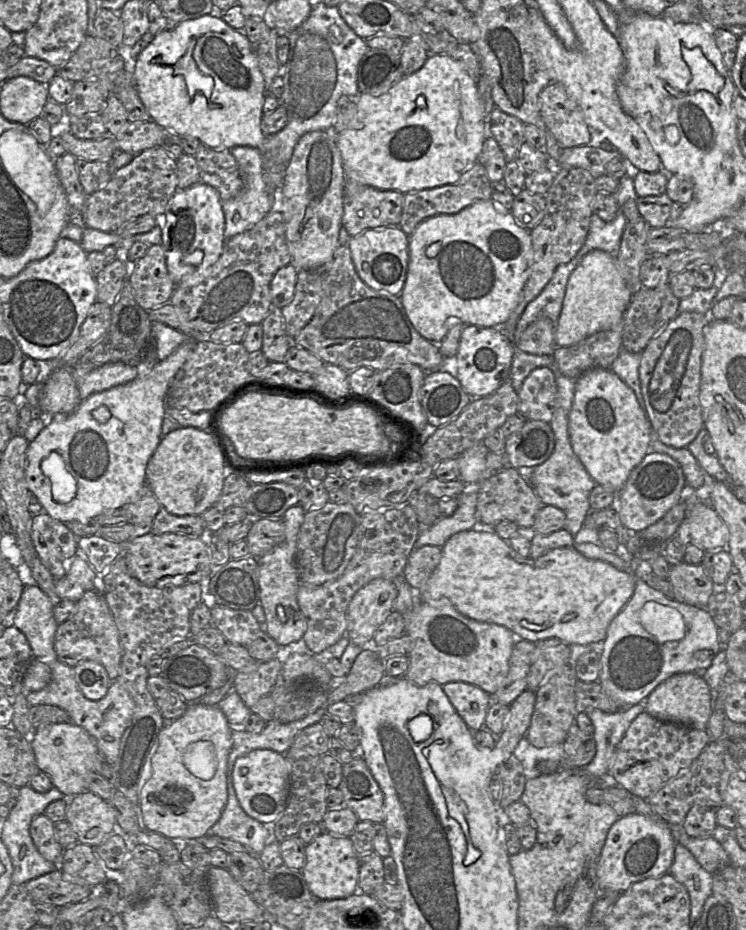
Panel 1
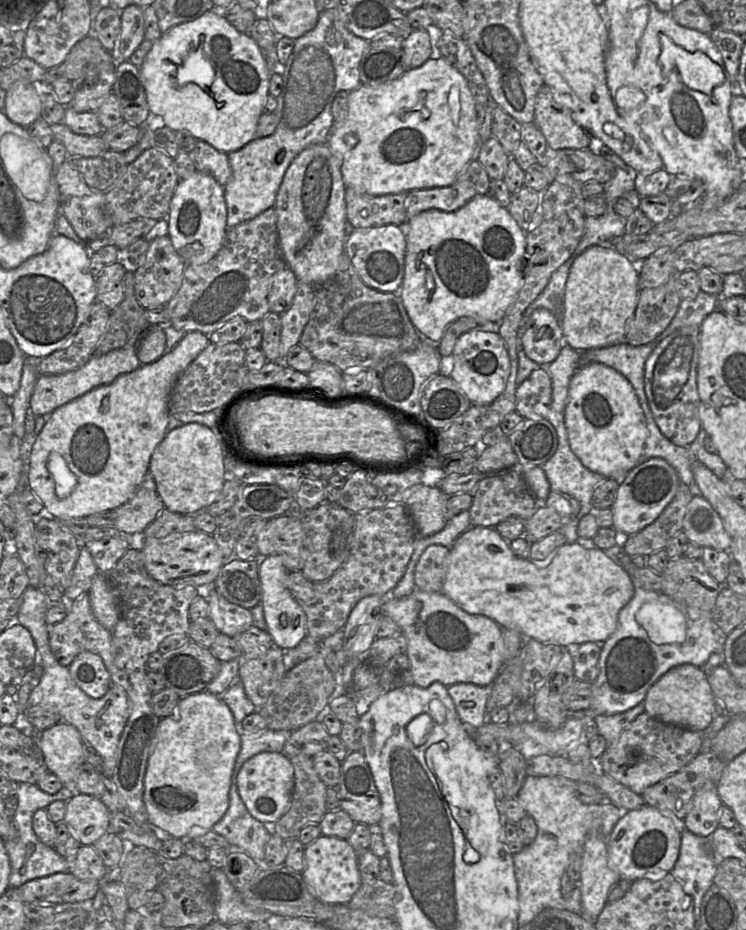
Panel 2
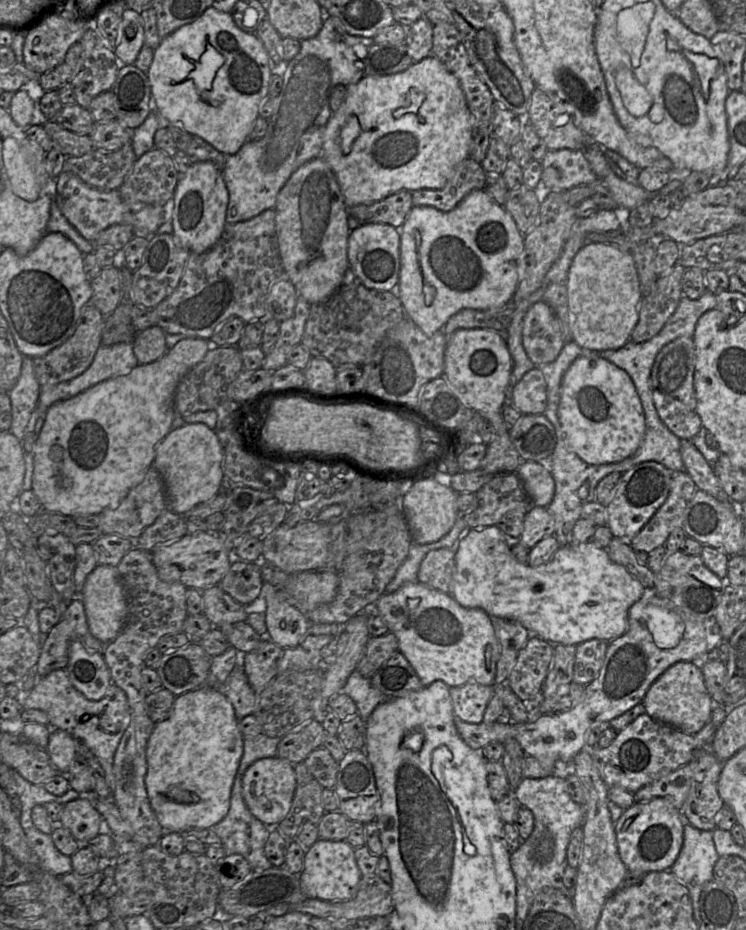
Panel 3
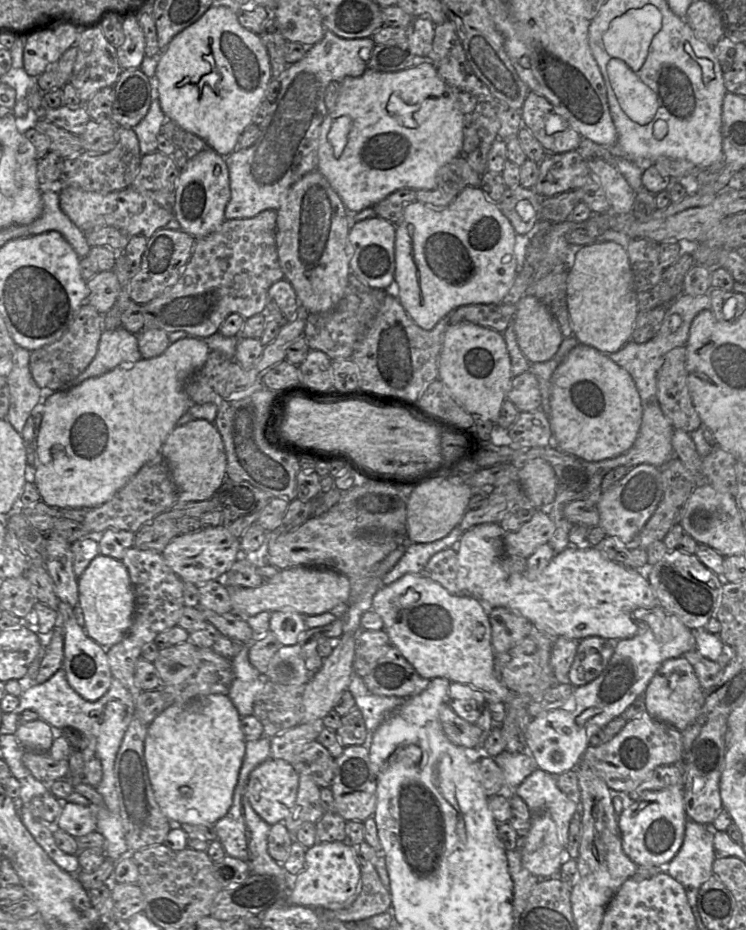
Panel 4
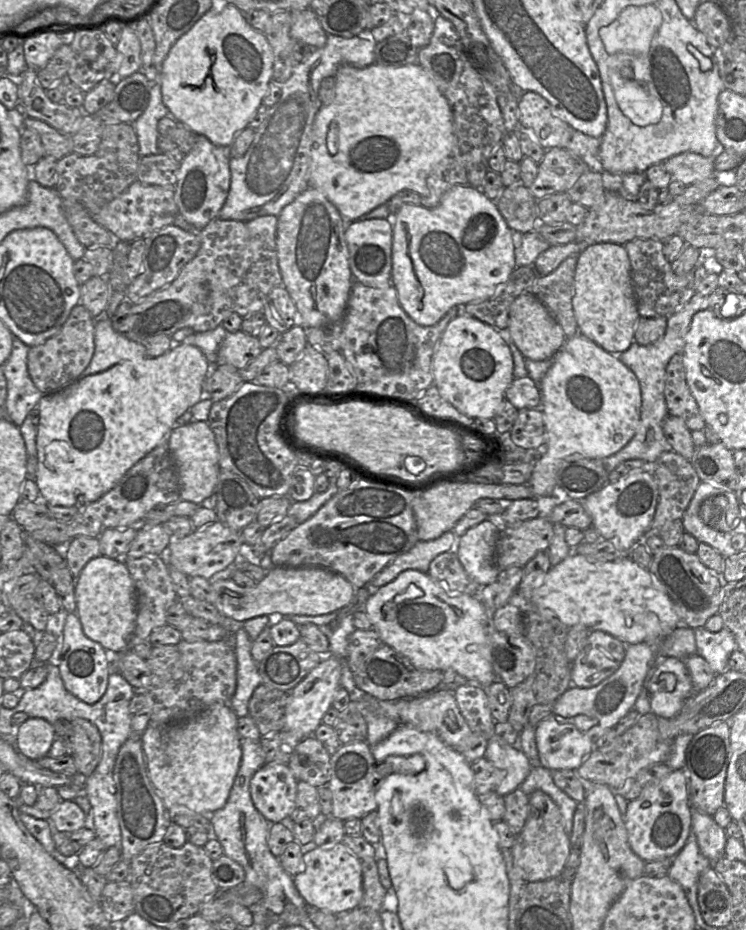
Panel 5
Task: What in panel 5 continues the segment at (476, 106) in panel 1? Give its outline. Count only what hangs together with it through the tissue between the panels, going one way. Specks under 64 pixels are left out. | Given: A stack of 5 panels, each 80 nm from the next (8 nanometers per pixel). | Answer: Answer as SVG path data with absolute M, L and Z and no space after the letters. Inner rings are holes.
M373 63L365 68L342 64L335 79L333 101L321 106L313 122L309 187L323 193L346 222L362 219L402 190L427 196L428 175L439 162L452 156L454 131L451 107L425 70L418 63L401 67Z

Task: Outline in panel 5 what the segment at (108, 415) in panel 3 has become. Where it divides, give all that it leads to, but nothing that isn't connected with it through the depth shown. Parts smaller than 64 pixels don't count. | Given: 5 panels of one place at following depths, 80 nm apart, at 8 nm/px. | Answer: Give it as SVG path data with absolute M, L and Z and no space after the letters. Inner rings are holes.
M180 343L161 356L122 361L105 371L80 377L54 393L43 394L36 408L39 412L39 425L37 432L38 465L35 482L40 492L41 499L39 500L53 506L82 506L98 500L114 488L133 465L158 446L165 437L169 438L169 433L174 429L176 420L202 399L203 385L211 373L212 366L199 348Z

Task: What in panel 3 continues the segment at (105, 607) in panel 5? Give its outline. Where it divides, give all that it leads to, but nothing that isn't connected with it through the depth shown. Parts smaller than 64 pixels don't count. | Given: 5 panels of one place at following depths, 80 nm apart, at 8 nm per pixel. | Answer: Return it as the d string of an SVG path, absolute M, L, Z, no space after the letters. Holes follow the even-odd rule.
M97 564L87 576L79 595L86 613L86 619L91 634L104 644L109 644L118 636L123 628L127 611L127 593L117 567Z

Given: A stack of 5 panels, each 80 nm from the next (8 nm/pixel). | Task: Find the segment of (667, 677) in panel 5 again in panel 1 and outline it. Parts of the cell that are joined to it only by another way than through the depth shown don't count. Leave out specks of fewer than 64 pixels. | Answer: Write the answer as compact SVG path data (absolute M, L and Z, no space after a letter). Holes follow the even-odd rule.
M694 672L677 673L661 682L644 700L645 712L665 721L706 729L712 714L711 690L704 678Z

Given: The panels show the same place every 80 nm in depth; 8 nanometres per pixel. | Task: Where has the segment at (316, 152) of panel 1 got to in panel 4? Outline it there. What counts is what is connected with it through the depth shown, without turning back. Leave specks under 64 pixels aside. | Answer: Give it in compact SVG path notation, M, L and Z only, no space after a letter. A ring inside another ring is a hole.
M317 170L307 173L287 190L276 214L276 248L284 279L292 285L299 304L309 313L332 310L343 298L348 286L352 258L348 235L352 214Z

